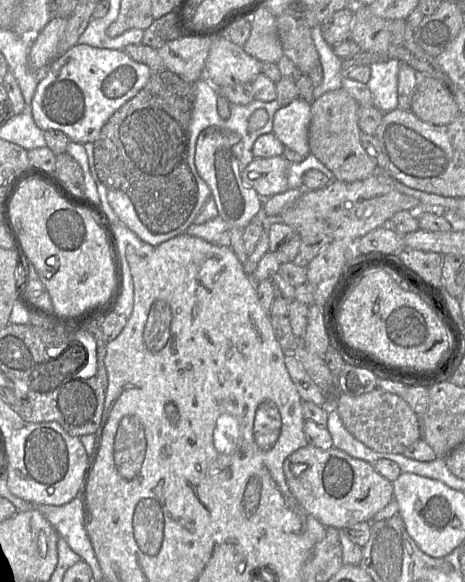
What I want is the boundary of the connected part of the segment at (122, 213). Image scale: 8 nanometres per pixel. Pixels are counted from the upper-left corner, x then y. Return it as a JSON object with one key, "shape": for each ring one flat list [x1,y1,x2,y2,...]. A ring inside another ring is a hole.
{"shape":[[108,190,107,199,121,223,134,232,142,241,157,247,163,242,180,234,181,229,172,230,164,234,151,232,140,220,131,199,122,191]]}

